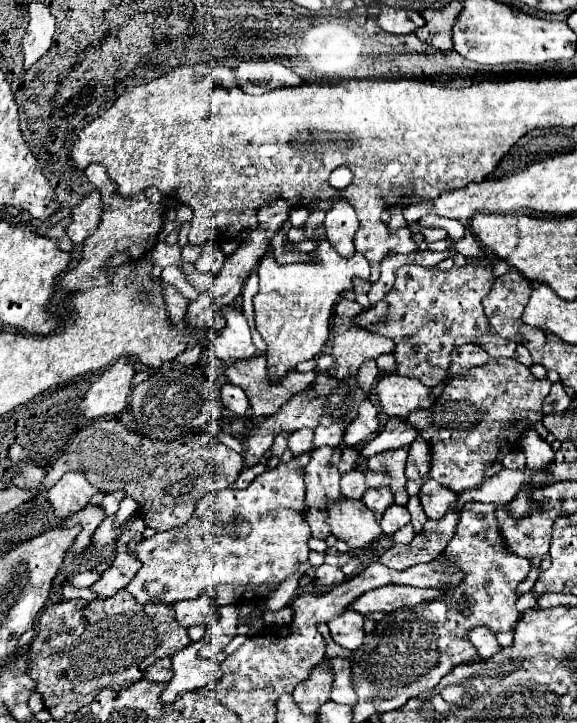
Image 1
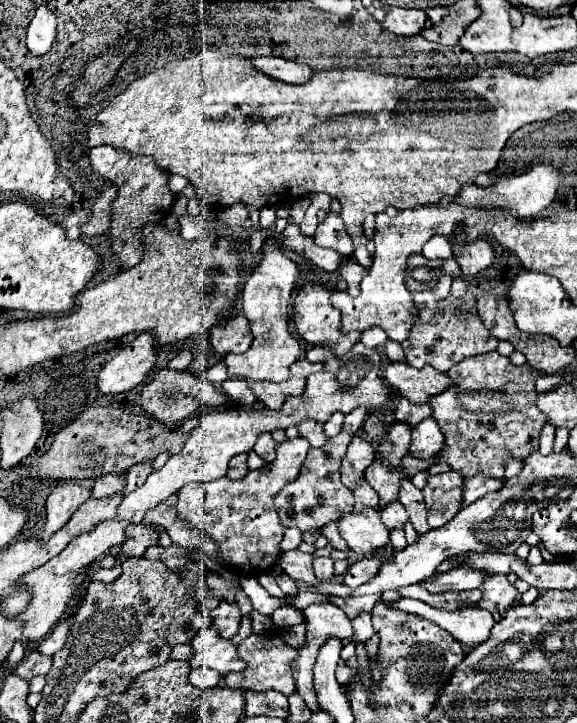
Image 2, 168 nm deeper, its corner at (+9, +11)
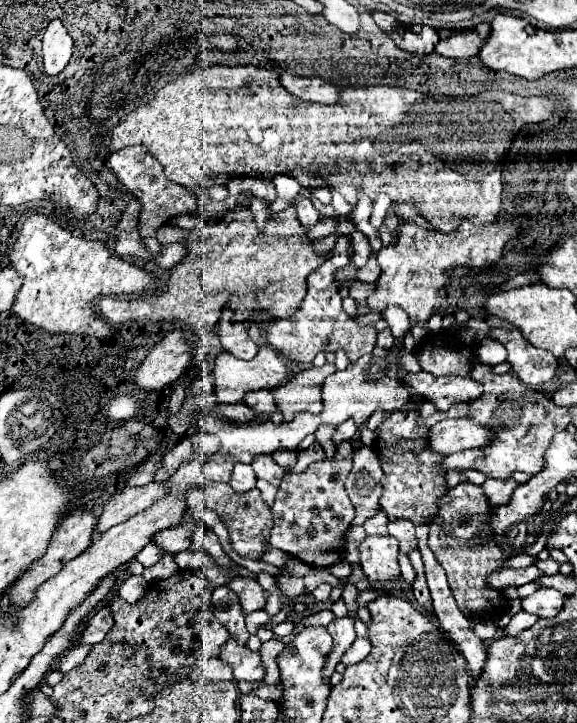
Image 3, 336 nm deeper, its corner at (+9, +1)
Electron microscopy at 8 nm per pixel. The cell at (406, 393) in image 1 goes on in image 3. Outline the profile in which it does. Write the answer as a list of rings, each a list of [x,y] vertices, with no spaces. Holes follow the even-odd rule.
[[[428,372],[406,374],[404,384],[426,400],[434,402],[438,410],[448,410],[460,402],[472,402],[482,396],[482,384],[468,376],[434,376]]]

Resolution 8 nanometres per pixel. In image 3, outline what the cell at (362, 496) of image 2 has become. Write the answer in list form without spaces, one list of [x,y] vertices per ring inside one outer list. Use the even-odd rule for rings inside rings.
[[[380,510],[374,518],[366,520],[364,530],[368,536],[388,536],[388,516],[384,514],[384,510]]]

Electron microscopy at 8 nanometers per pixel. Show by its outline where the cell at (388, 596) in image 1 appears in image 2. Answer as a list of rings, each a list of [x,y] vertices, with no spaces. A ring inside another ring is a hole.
[[[454,568],[446,574],[432,576],[428,580],[422,580],[418,586],[426,588],[432,594],[444,594],[444,592],[460,592],[460,590],[472,590],[478,588],[480,582],[486,578],[484,572],[474,572],[470,568]]]

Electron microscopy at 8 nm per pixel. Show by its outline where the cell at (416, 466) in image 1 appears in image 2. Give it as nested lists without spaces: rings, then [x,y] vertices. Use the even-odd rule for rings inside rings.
[[[426,418],[412,430],[410,456],[418,460],[430,460],[442,448],[442,434],[436,420]]]

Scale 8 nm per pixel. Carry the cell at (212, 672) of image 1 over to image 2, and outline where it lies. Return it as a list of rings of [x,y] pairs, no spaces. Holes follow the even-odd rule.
[[[212,626],[200,630],[192,638],[190,646],[192,646],[192,658],[188,662],[192,670],[202,666],[210,666],[222,674],[244,670],[244,662],[238,658],[236,646],[230,640],[220,638],[216,628]]]

